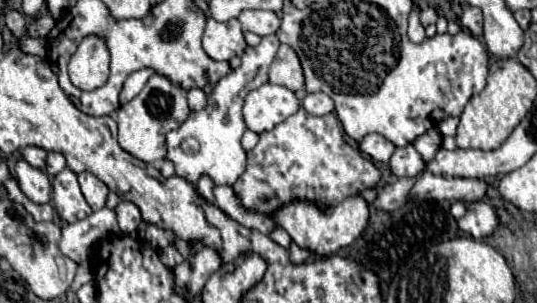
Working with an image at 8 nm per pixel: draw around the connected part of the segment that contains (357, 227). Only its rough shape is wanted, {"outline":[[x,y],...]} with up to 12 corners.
{"outline":[[361,195],[323,215],[307,201],[273,219],[299,247],[331,255],[349,247],[369,223]]}

